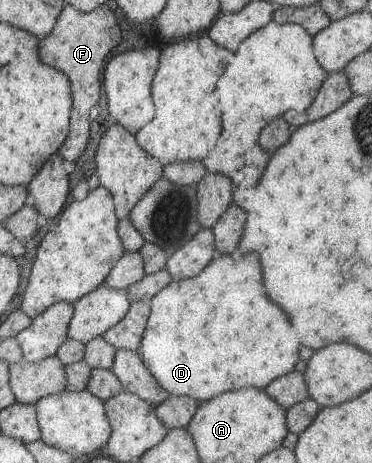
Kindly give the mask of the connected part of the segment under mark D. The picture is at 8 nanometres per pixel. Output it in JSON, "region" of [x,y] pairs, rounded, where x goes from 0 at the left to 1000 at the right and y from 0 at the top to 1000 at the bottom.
{"region":[[[632,538],[613,551],[583,549],[535,592],[462,605],[403,644],[403,676],[368,762],[422,829],[454,853],[497,853],[543,870],[610,844],[661,836],[710,840],[731,821],[788,801],[804,778],[806,739],[772,683],[702,622],[696,566],[659,562],[659,546]]]}

